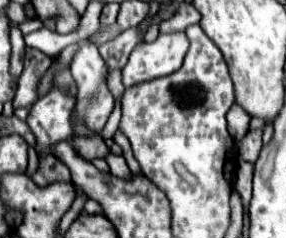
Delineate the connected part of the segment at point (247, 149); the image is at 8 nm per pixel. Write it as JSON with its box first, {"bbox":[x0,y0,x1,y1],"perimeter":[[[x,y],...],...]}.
{"bbox":[237,129,261,163],"perimeter":[[[261,129],[257,131],[249,131],[239,143],[237,143],[237,157],[241,161],[249,161],[255,163],[261,151]]]}

